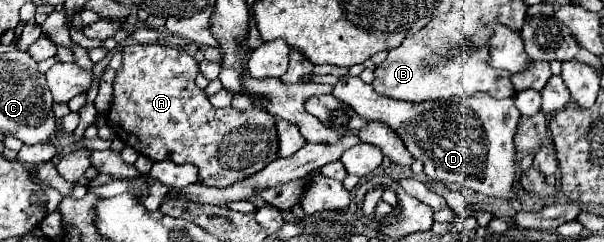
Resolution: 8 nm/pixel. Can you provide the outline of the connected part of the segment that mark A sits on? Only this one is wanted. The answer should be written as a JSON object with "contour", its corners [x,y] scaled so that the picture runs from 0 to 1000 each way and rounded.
{"contour":[[[262,178],[209,186],[202,227],[205,277],[195,293],[189,335],[189,417],[179,500],[205,591],[238,632],[252,665],[281,657],[288,674],[321,674],[331,698],[331,748],[354,773],[381,773],[397,756],[460,657],[460,550],[454,475],[430,442],[417,442],[411,459],[394,459],[387,442],[351,442],[341,384],[321,343],[321,318],[331,293],[328,260],[305,202]]]}

